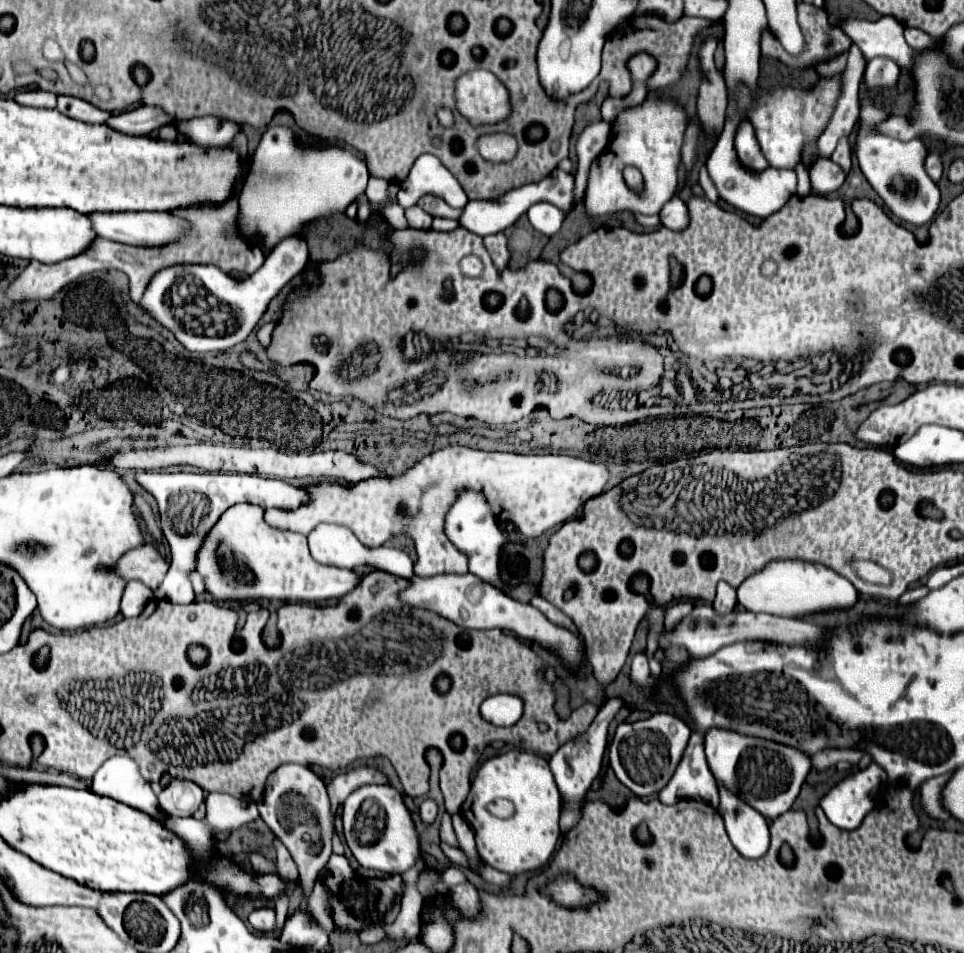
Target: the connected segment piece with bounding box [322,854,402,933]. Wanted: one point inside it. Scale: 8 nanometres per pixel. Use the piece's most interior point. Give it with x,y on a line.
358,902

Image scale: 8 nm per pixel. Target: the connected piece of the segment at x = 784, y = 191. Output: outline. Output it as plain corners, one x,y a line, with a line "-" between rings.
716,141
708,161
706,161
708,173
724,201
728,201
732,207
756,215
756,217
768,217
784,207
784,203
796,193
796,173
792,169
766,169
762,173
742,169
736,165
734,157
734,141

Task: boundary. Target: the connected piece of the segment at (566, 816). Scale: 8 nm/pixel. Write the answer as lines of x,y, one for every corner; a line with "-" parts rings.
620,697
609,698
602,709
598,711
590,729
588,729
580,737
568,741
566,745
562,745
558,751
550,757
548,765
552,769
552,775
556,779
558,791
562,795
562,813
560,813
560,829
562,833
568,833
582,817
582,785
592,785
594,779
600,773
602,767
602,757
604,757
604,749
607,745
607,735
610,722
618,713
618,709
622,707
622,699

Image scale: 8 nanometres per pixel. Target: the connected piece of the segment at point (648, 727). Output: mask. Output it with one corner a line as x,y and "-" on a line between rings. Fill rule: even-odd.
660,711
636,723
620,723
608,747
608,763
618,781
638,797
658,793
670,781
688,743
688,727
676,715

